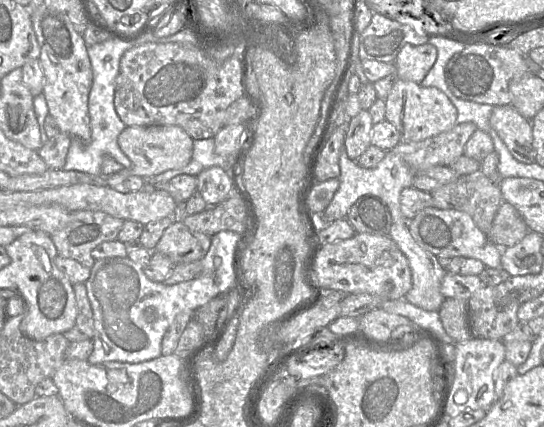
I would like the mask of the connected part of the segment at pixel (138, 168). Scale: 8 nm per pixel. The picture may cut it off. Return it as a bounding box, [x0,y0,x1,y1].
[117,125,193,178]

